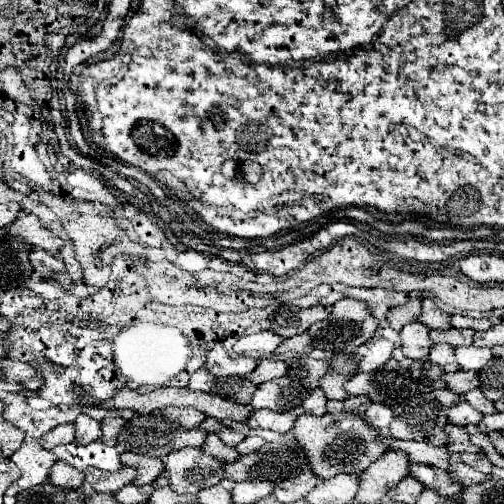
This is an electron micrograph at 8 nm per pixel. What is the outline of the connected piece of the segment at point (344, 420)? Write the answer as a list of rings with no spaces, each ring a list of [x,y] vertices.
[[[339,412],[339,414],[325,414],[321,418],[311,414],[301,414],[293,424],[293,438],[303,448],[309,470],[319,478],[327,480],[335,474],[361,474],[367,464],[371,464],[375,458],[379,458],[387,448],[375,440],[377,430],[363,422],[361,416]]]

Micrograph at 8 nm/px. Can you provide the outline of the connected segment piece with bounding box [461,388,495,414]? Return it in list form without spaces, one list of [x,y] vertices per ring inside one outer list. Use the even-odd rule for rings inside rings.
[[[477,388],[477,390],[469,390],[469,392],[465,392],[465,394],[461,396],[461,400],[467,402],[467,404],[471,404],[473,408],[477,408],[477,410],[483,412],[483,414],[493,414],[493,412],[495,412],[493,402],[489,402],[489,400],[481,394],[479,388]]]

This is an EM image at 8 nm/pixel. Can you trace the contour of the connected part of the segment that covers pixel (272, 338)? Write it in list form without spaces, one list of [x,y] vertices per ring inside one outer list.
[[[257,332],[257,334],[249,334],[249,336],[241,336],[233,350],[237,354],[253,354],[253,356],[269,356],[279,344],[283,342],[281,336],[277,336],[275,332]]]

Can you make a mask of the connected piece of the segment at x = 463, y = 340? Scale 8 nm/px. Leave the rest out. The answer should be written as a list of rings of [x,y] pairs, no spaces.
[[[449,328],[449,330],[433,330],[431,342],[433,344],[451,344],[451,346],[467,346],[473,342],[473,330],[457,330],[457,328]]]

